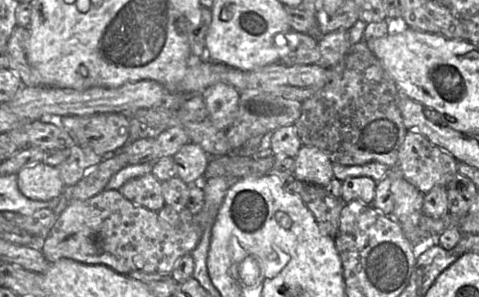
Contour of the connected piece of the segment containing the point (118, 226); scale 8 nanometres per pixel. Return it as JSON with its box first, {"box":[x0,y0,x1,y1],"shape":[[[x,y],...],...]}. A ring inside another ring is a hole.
{"box":[41,176,241,275],"shape":[[[218,176],[204,179],[204,205],[201,211],[193,216],[194,222],[190,226],[170,227],[162,221],[158,212],[135,205],[120,193],[119,190],[105,188],[95,196],[84,201],[71,201],[56,217],[56,221],[47,234],[41,252],[49,263],[67,258],[89,265],[106,265],[115,272],[128,275],[132,271],[140,270],[147,273],[169,273],[173,271],[178,261],[185,255],[192,253],[198,245],[202,232],[207,225],[213,225],[227,190],[241,178],[235,176]]]}

